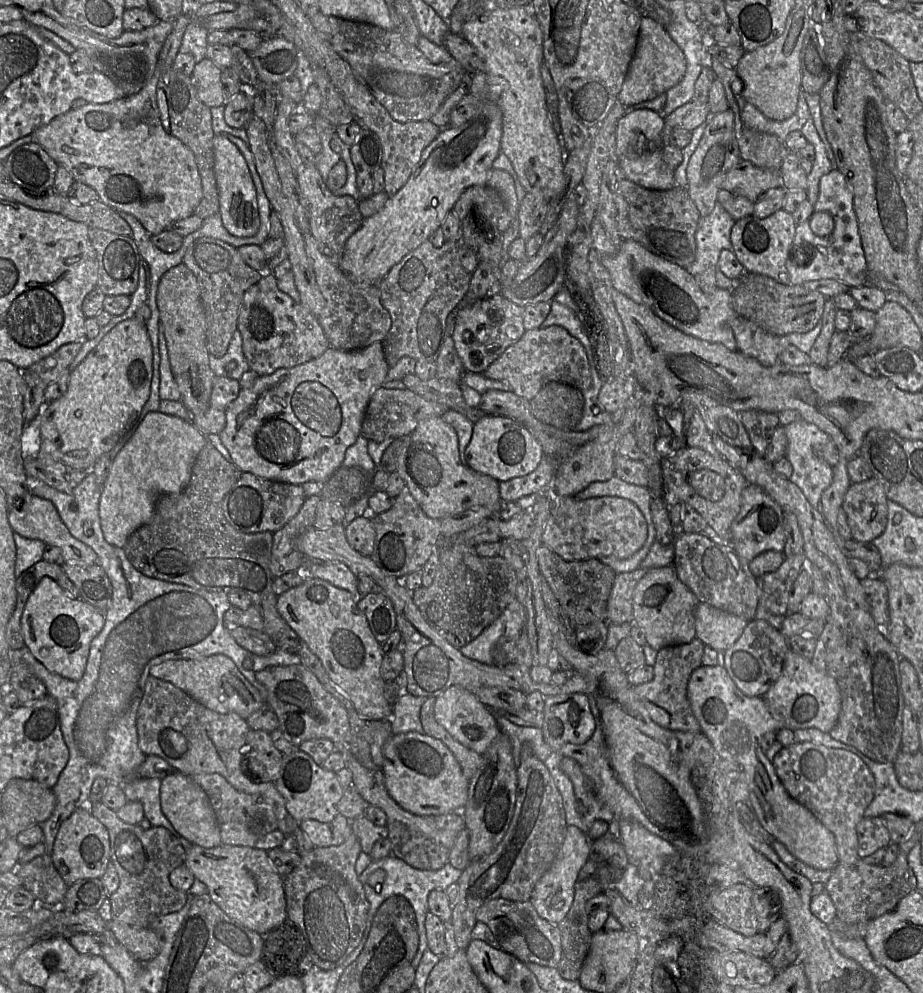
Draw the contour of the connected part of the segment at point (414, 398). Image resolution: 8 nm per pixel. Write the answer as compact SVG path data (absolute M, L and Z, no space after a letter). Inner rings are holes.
M377 388L367 405L361 428L361 436L368 440L382 442L409 435L417 425L428 418L443 416L449 408L425 399L409 389Z

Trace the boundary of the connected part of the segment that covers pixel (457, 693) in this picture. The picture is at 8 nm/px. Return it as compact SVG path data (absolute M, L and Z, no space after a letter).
M458 685L449 687L436 697L434 717L455 740L480 755L501 734L494 712L489 705L476 693Z

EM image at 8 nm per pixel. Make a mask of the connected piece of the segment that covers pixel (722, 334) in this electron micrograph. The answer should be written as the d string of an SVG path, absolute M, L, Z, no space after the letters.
M633 239L623 240L620 250L615 255L604 256L601 260L617 290L635 295L656 315L687 334L708 342L721 343L733 351L738 350L736 336L731 327L733 320L739 316L733 305L733 288L706 295L699 286L699 273L670 262Z

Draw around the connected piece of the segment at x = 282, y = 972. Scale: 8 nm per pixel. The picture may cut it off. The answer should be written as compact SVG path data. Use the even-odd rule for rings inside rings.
M287 920L262 936L260 960L275 977L298 976L307 945L300 929Z

